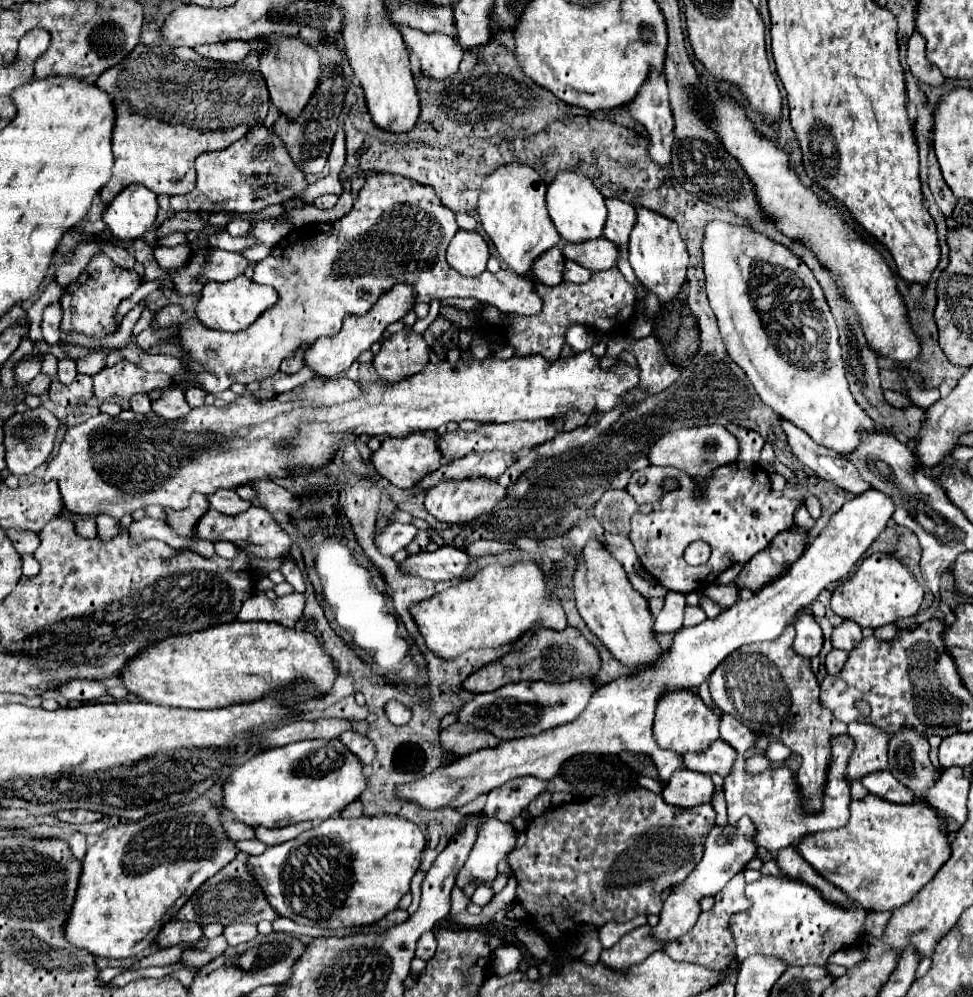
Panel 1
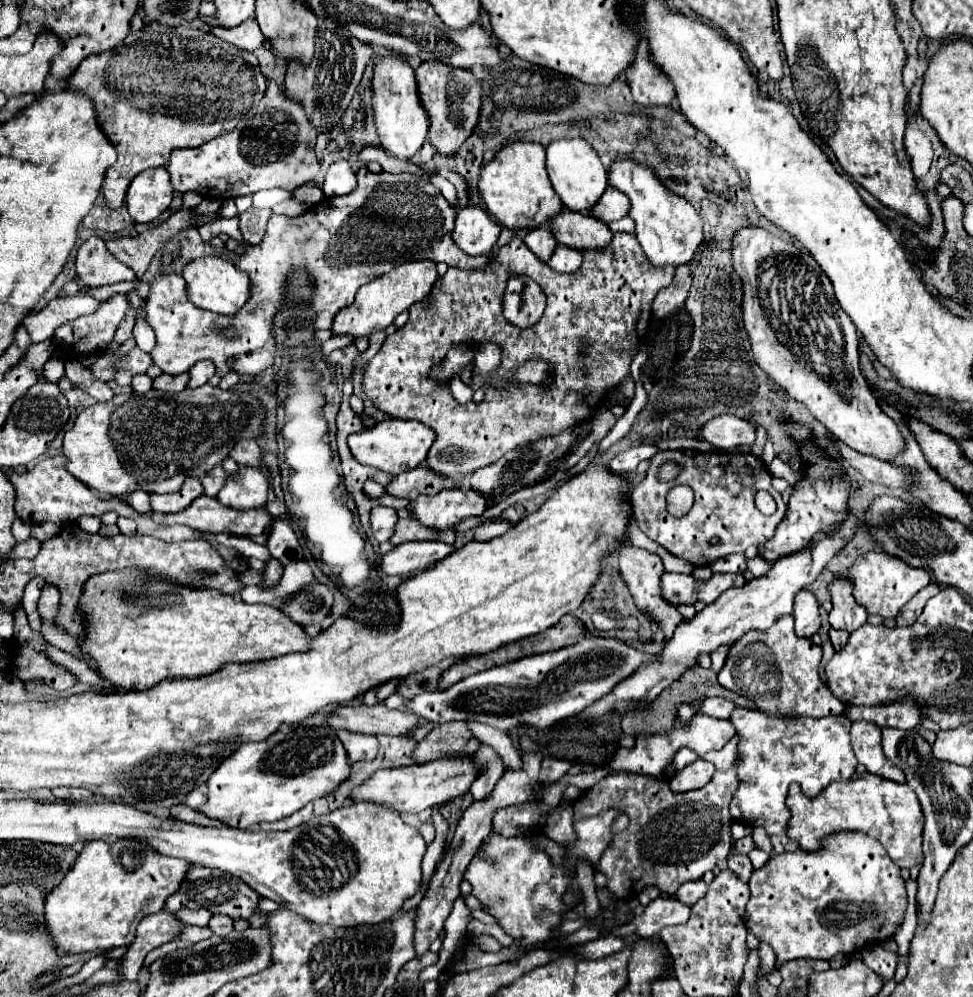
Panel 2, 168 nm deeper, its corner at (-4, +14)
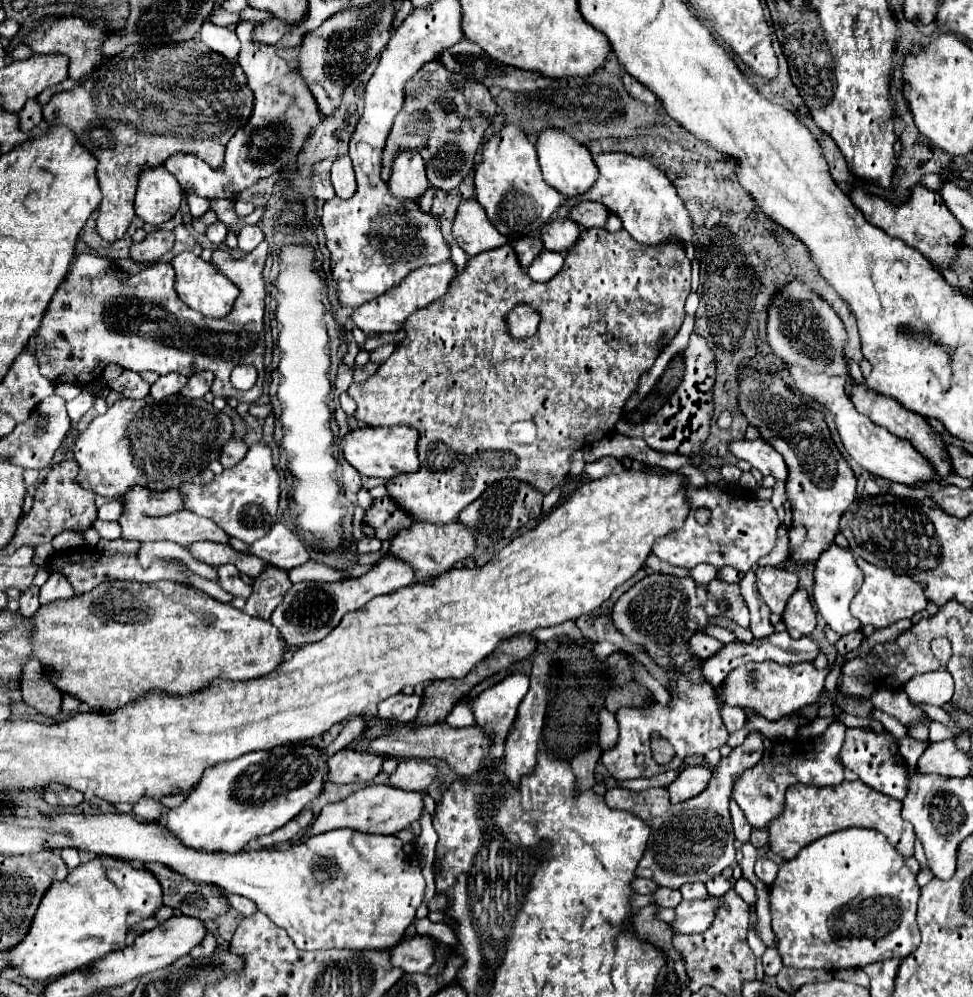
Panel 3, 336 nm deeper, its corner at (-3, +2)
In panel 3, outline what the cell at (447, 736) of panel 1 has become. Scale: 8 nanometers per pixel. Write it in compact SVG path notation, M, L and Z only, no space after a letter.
M402 758L396 770L390 774L390 786L402 788L408 792L422 792L430 786L432 778L436 778L436 766L426 760Z

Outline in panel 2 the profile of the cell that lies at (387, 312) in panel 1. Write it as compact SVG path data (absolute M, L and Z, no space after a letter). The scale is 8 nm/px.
M423 260L423 262L407 262L401 266L395 266L391 272L361 286L355 296L355 302L335 314L335 318L331 322L333 336L349 334L353 338L359 338L359 336L371 336L373 332L385 330L395 320L397 314L401 314L415 302L423 300L423 296L427 296L431 292L435 280L437 280L435 262Z

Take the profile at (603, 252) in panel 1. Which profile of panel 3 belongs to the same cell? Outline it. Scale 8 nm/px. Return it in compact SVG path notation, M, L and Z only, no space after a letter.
M556 218L542 226L542 244L552 252L568 252L580 236L580 226L570 218Z

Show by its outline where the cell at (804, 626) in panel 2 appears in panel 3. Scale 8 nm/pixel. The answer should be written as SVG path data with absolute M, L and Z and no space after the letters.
M796 590L782 612L782 620L786 624L786 630L792 638L808 636L816 626L816 614L812 608L812 602L804 590Z

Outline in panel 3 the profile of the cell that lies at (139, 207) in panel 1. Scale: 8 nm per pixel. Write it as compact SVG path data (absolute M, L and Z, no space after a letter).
M144 168L140 172L136 190L136 214L152 224L160 226L168 222L180 208L182 188L178 180L164 168Z

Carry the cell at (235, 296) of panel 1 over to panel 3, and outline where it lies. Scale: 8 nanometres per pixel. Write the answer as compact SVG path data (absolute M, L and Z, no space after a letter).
M180 252L178 256L172 258L170 264L172 264L174 274L176 274L174 288L178 292L178 298L186 306L198 310L206 318L224 318L232 310L232 306L234 306L240 292L226 276L216 272L216 268L210 266L210 262L204 262L200 256L196 256L192 252Z

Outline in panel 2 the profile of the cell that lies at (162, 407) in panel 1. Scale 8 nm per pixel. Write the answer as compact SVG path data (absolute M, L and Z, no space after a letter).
M187 372L177 374L177 376L161 374L159 378L153 380L153 388L155 390L163 390L167 394L177 394L177 392L183 392L187 388L187 382L189 382L189 374Z

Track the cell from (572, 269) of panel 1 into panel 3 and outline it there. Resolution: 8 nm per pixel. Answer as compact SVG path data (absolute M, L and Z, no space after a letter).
M542 250L542 254L538 254L538 258L534 258L534 262L526 270L526 274L534 282L548 282L554 274L558 274L562 264L564 264L564 254L554 254L550 250Z

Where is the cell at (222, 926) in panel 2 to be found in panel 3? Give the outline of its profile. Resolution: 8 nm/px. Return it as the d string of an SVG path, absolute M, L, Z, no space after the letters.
M208 934L208 936L190 952L190 956L192 956L192 958L206 958L206 956L212 956L214 950L216 950L216 938L214 938L212 934Z

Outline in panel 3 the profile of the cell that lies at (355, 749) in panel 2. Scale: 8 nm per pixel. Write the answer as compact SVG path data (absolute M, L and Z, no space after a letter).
M344 748L328 760L326 782L334 784L364 784L382 770L382 758L372 752L358 752Z

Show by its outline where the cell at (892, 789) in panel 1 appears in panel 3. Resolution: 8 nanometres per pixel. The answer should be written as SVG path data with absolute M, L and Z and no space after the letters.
M848 728L840 758L846 768L854 770L858 778L870 788L874 788L876 792L882 792L896 800L904 800L906 790L908 790L908 770L906 770L906 762L902 760L898 752L896 738L888 730L878 734L870 728Z

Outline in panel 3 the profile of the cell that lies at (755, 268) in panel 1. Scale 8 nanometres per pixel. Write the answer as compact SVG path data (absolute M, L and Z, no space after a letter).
M794 280L776 294L774 304L768 310L768 344L774 354L780 356L786 366L790 366L790 374L796 380L796 386L834 414L846 452L870 474L886 480L902 482L908 486L938 480L934 466L924 454L914 450L908 440L890 434L886 428L876 426L870 418L864 418L860 412L856 412L846 392L846 384L850 384L852 378L844 362L844 342L846 330L842 320L838 314L834 314L830 304L812 292L804 282Z

